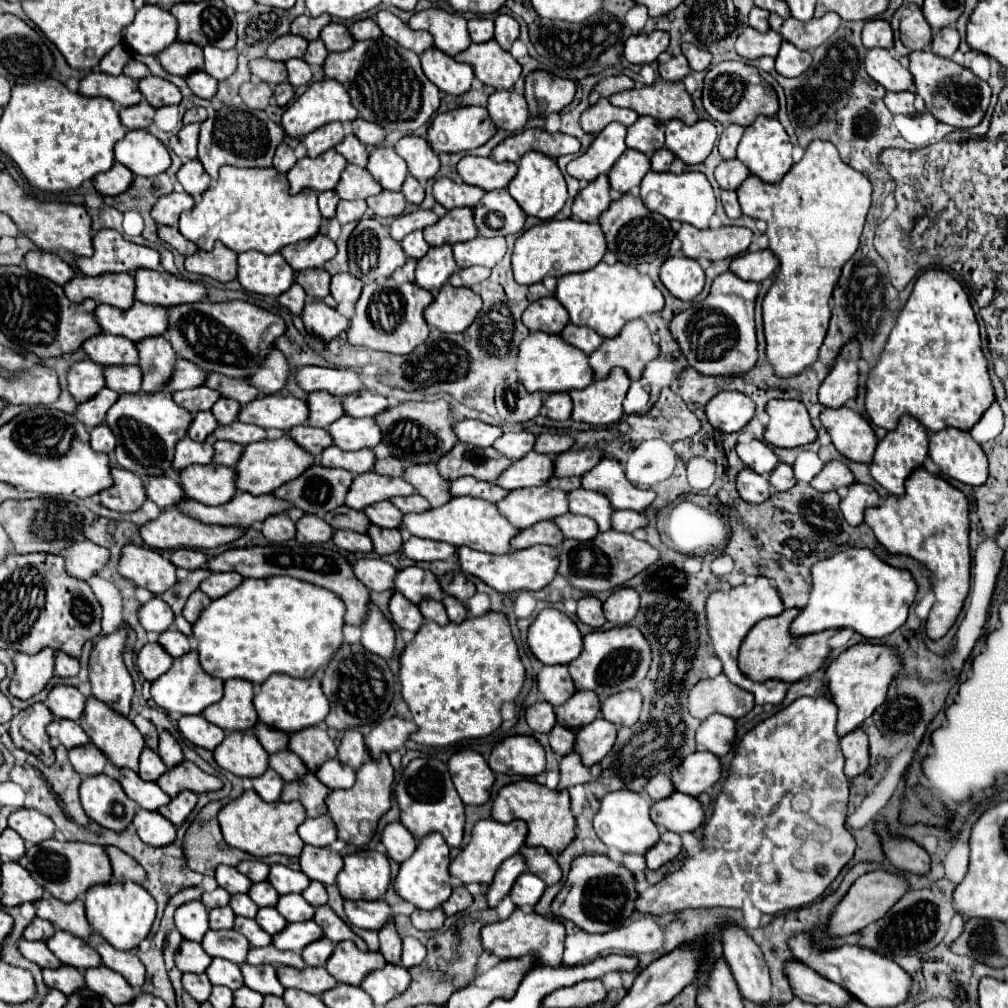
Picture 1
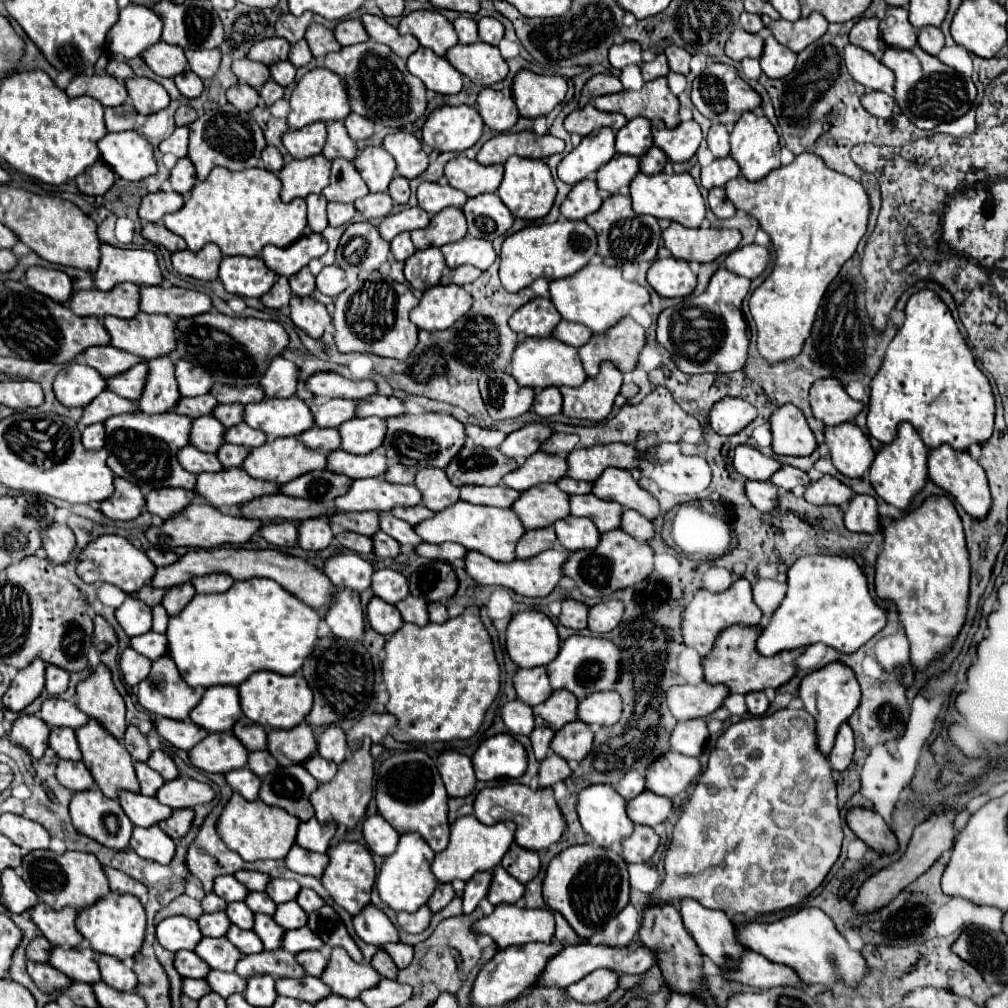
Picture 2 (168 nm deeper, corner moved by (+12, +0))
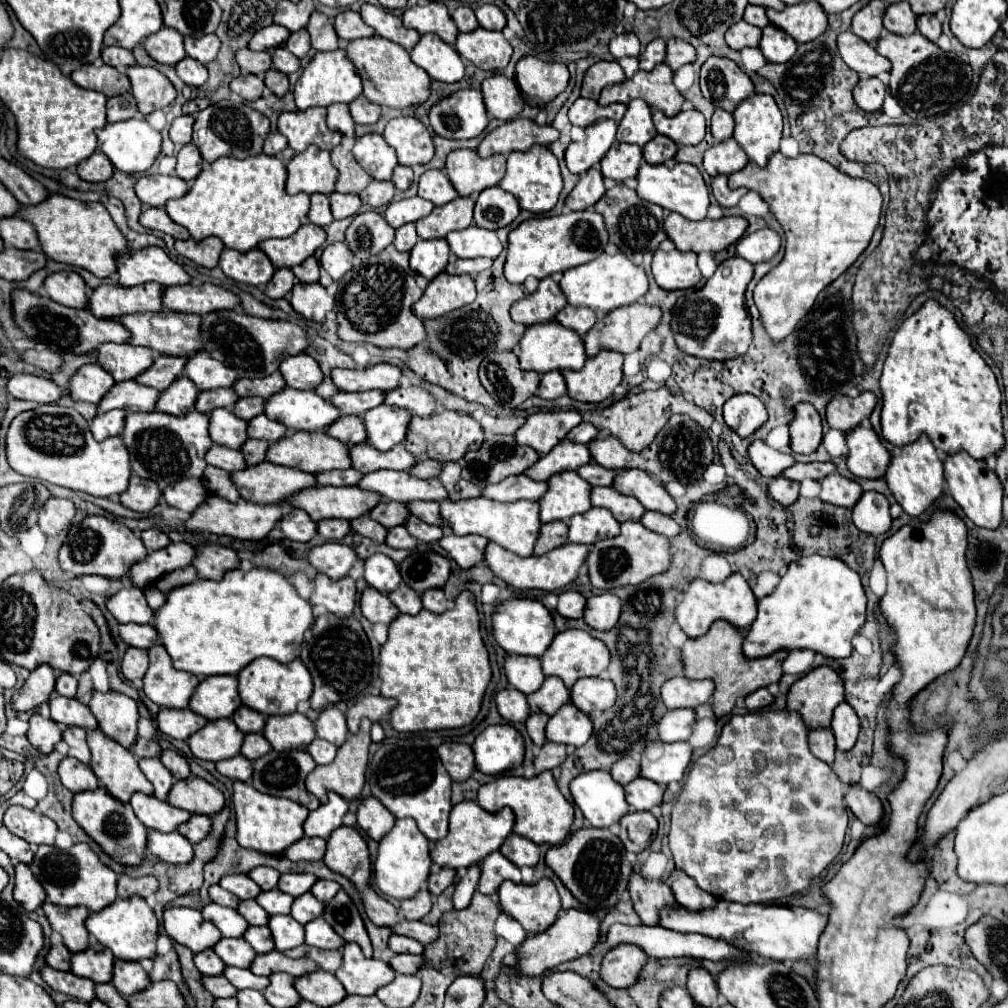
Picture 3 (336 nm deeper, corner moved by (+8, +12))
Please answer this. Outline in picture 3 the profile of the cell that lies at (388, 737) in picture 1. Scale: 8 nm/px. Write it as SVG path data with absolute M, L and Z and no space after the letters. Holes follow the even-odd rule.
M363 697L359 699L349 711L347 711L347 727L349 733L357 733L359 731L359 723L363 717L371 719L371 721L379 721L383 715L391 713L395 709L397 701L393 699L385 699L385 697Z

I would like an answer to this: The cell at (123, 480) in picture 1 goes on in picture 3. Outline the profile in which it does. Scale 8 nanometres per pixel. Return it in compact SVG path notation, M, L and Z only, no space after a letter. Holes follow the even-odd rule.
M131 475L127 491L119 495L121 505L125 505L133 511L139 511L139 513L151 511L159 499L161 499L161 491L159 491L157 483L153 483L149 479L141 479L137 475Z

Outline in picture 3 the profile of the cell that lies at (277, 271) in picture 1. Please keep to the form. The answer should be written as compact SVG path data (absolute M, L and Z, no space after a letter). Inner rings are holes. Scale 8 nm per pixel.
M223 249L219 267L229 279L245 285L255 285L255 287L265 285L275 273L273 263L261 249L251 249L247 253Z

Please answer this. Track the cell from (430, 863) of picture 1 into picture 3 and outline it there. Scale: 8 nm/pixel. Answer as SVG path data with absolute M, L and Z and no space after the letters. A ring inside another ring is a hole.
M397 819L393 831L379 841L379 853L377 853L377 859L373 861L375 883L389 897L411 899L427 883L431 865L433 861L429 855L429 841L417 829L417 823L413 819Z

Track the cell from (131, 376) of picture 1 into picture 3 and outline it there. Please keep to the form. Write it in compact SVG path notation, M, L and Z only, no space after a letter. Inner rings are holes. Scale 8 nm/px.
M157 355L155 361L151 363L151 367L145 369L143 373L139 373L135 377L135 381L161 391L161 389L167 389L171 385L173 377L183 373L183 365L185 365L185 357Z

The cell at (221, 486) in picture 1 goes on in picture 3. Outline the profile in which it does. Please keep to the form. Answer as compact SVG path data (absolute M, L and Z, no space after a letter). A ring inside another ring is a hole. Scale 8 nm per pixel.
M269 461L247 465L245 469L231 471L229 475L241 497L253 503L281 503L289 493L317 485L311 473L293 467L281 467Z

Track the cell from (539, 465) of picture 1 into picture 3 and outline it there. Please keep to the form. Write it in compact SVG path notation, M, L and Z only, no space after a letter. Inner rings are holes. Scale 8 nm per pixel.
M565 439L559 445L555 445L547 455L539 457L537 463L533 463L525 471L525 475L531 477L533 481L547 481L553 473L575 471L589 461L591 461L591 455L587 445L577 445Z

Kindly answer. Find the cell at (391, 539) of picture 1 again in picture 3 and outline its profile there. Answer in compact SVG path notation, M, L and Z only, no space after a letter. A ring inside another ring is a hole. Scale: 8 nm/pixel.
M403 525L389 529L385 543L393 549L415 549L417 547L417 541L407 533L407 529Z

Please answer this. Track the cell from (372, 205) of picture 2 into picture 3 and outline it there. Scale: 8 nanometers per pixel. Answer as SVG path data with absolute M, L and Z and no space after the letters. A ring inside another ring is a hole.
M371 181L371 185L367 185L359 193L359 197L371 207L389 205L393 201L393 195L395 195L395 185L391 181Z

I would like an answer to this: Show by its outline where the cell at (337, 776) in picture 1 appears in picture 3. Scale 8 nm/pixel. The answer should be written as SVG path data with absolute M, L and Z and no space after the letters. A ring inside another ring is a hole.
M315 739L307 747L307 751L311 753L311 757L315 759L317 765L329 765L337 755L337 747L333 743L329 743L329 741L323 741L323 739Z

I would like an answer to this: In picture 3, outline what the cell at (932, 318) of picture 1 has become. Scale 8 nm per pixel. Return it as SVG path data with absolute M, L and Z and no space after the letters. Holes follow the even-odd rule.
M927 299L919 311L901 323L887 351L887 359L881 375L881 435L889 443L901 447L913 443L921 433L933 441L943 453L967 451L975 459L985 459L1003 449L1003 427L1001 427L1001 391L995 373L971 347L971 337L959 327L955 315L941 307L935 299Z

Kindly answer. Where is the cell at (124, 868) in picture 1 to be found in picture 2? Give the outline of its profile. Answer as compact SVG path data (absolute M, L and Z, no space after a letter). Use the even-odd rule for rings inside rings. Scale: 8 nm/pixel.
M105 869L105 873L109 877L109 887L111 887L113 895L125 895L125 893L129 893L129 895L135 895L139 899L143 895L147 895L145 885L139 883L139 881L135 881L135 879L131 879L131 877L127 877L125 873L121 873L117 869Z

